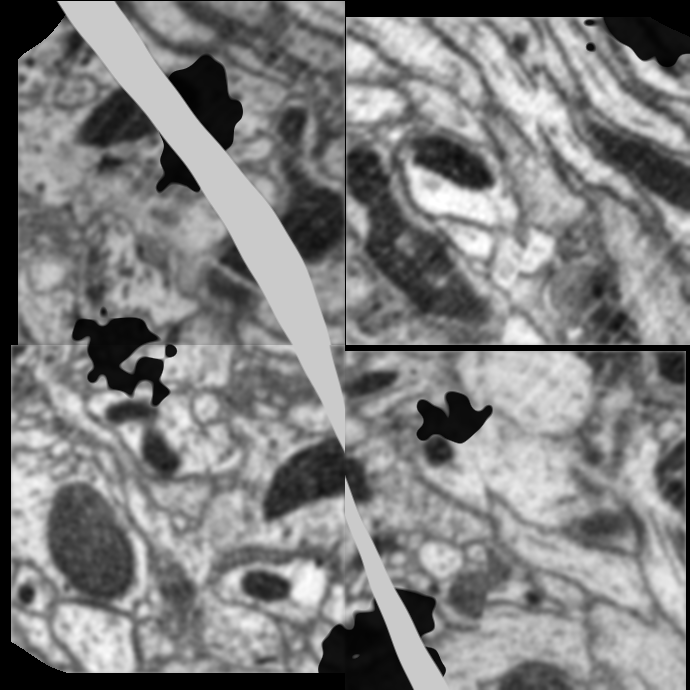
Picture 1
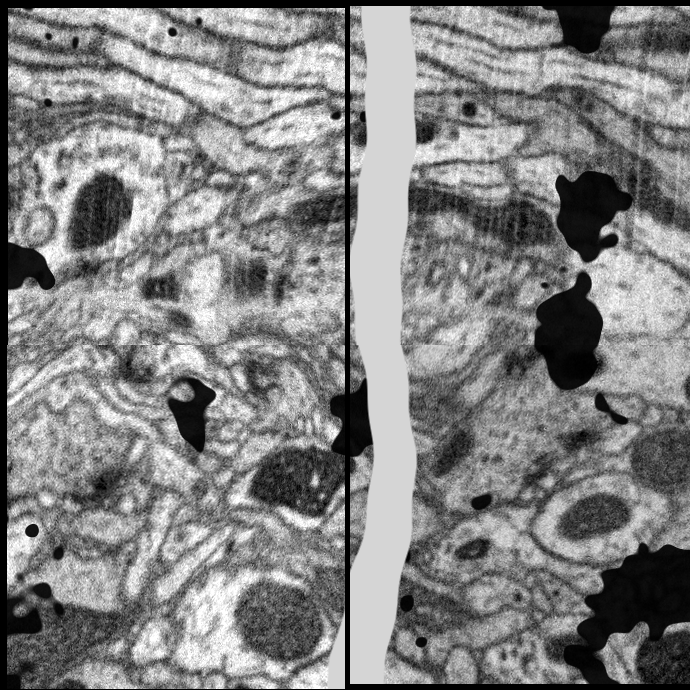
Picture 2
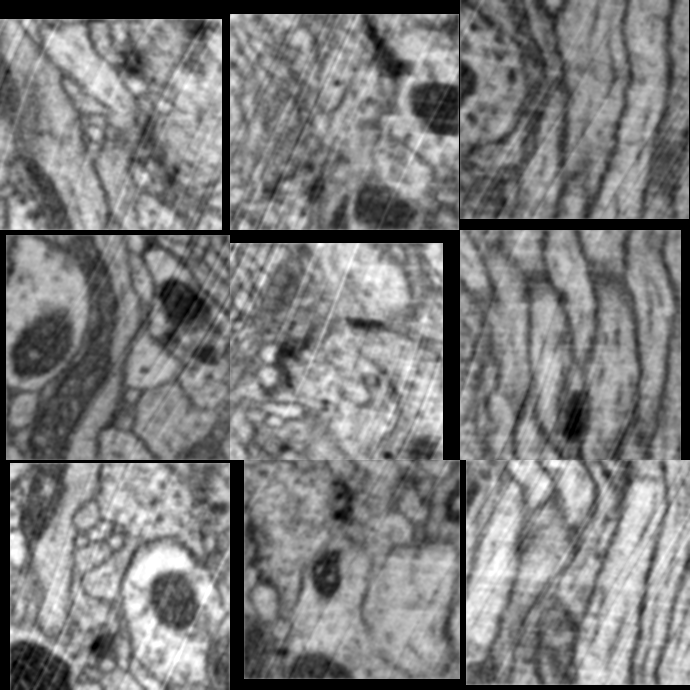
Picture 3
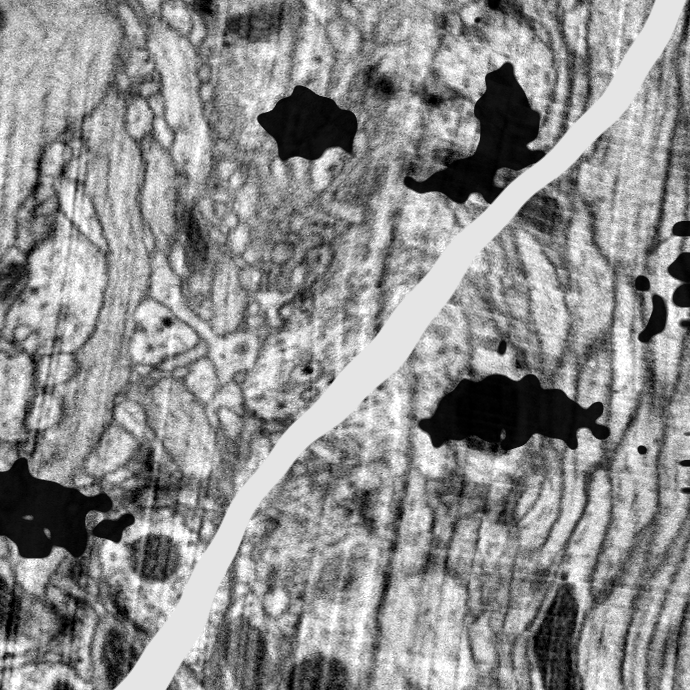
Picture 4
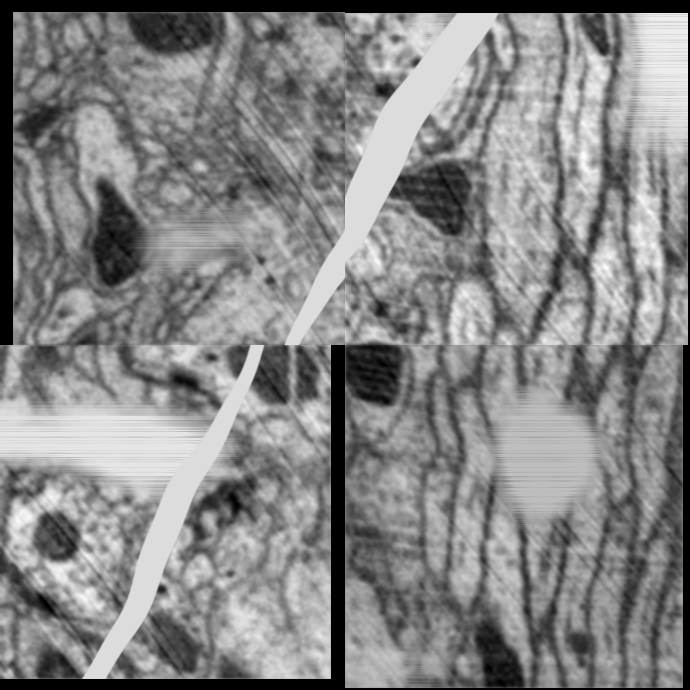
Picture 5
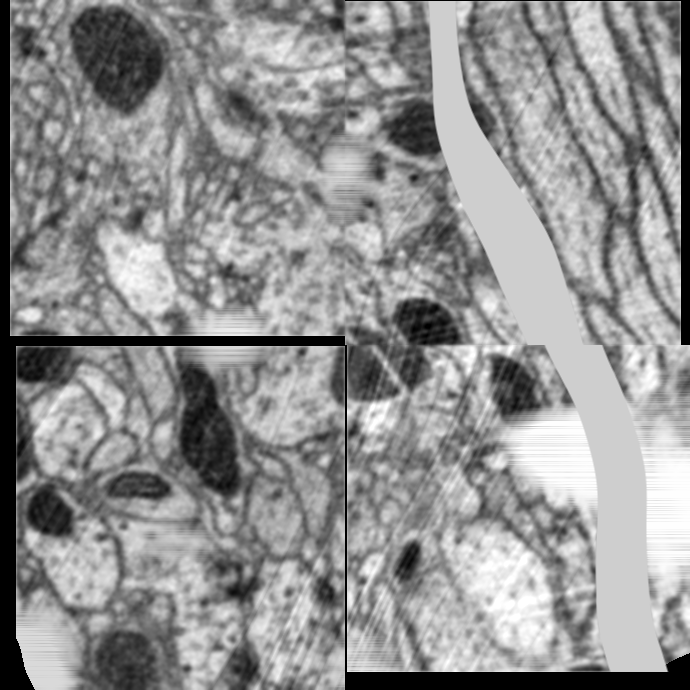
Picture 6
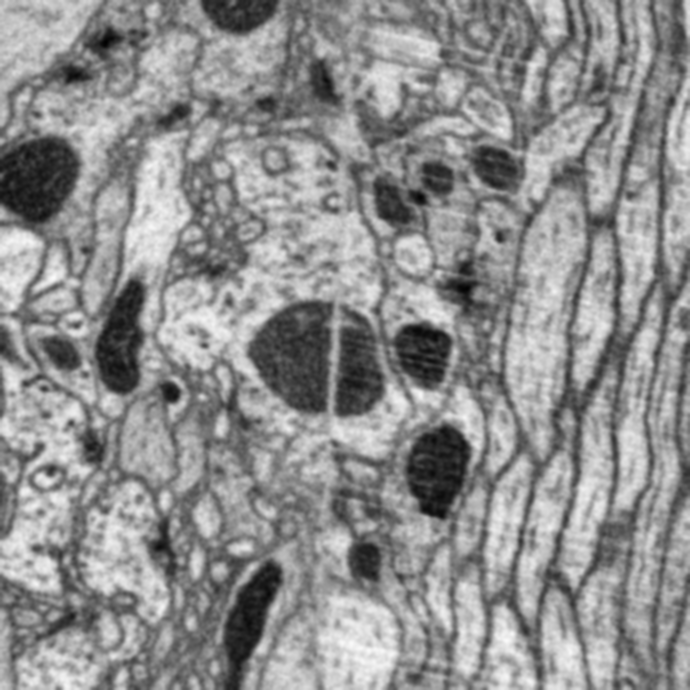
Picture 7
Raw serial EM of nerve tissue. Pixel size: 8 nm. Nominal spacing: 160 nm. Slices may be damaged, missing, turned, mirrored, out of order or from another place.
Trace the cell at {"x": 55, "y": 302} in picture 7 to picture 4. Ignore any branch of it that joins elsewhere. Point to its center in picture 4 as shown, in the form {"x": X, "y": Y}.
{"x": 52, "y": 370}

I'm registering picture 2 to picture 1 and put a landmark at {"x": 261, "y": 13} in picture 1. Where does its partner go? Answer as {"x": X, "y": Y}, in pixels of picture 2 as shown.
{"x": 104, "y": 73}

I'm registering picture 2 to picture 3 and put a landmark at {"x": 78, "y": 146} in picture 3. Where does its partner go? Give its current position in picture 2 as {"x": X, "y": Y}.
{"x": 105, "y": 565}

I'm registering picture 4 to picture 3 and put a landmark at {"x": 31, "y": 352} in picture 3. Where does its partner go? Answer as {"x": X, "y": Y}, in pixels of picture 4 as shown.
{"x": 54, "y": 312}

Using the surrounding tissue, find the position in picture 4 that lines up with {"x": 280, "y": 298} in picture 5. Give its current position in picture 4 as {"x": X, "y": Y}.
{"x": 342, "y": 318}

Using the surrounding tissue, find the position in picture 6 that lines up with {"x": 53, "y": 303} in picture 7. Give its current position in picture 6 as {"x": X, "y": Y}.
{"x": 129, "y": 446}

